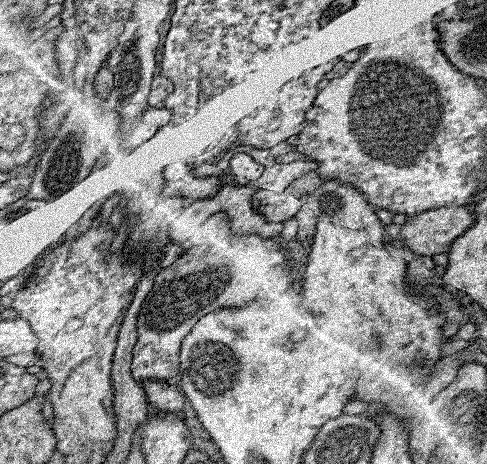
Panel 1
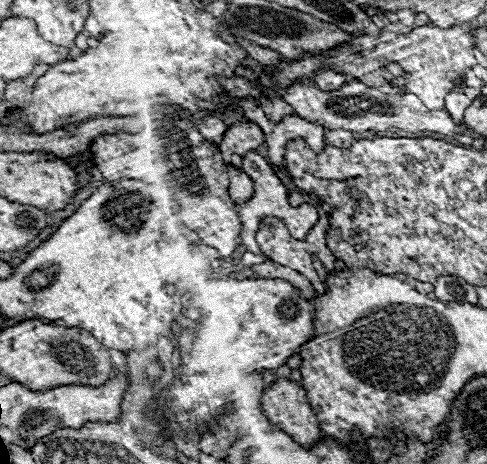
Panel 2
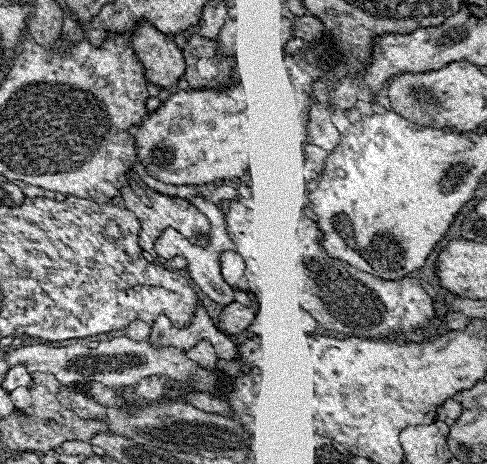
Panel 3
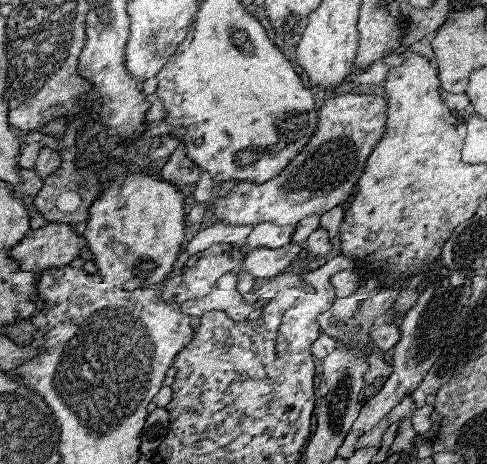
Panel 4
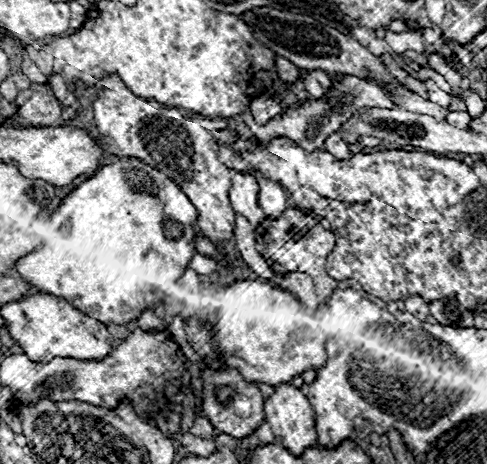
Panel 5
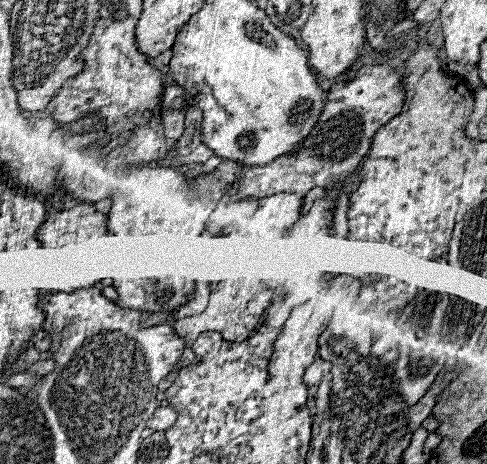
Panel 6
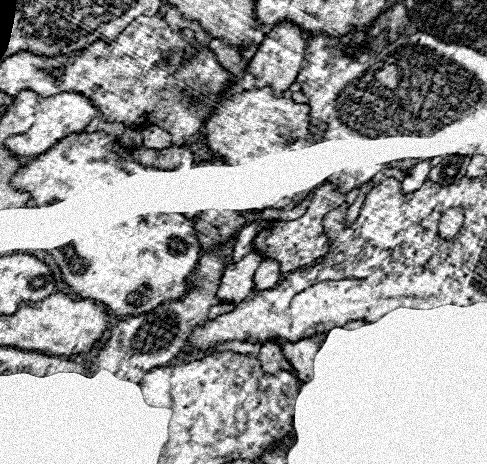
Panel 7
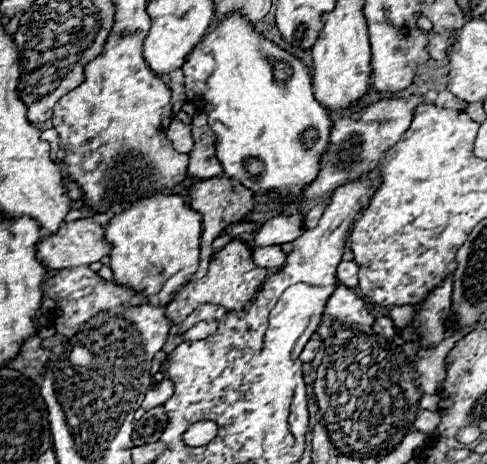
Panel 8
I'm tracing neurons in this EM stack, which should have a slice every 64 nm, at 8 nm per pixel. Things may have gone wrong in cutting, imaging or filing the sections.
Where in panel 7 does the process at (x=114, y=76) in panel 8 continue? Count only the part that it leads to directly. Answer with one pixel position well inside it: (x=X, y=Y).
(x=130, y=81)

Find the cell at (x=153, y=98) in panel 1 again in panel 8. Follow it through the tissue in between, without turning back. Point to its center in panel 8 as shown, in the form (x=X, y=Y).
(x=311, y=350)

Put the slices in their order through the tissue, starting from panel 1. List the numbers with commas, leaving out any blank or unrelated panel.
1, 2, 3, 4, 5, 6, 7, 8

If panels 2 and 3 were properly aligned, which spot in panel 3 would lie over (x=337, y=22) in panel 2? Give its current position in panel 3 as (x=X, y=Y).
(x=139, y=444)

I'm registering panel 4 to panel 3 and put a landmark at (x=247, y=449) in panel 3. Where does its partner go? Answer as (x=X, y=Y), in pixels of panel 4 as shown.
(x=448, y=264)

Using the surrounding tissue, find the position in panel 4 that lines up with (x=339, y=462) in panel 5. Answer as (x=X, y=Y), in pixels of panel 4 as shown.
(x=26, y=290)

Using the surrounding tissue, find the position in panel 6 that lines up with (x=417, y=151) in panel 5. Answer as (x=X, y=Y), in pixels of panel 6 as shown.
(x=305, y=455)

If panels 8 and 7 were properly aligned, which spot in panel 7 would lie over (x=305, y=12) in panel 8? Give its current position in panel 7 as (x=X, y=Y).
(x=20, y=285)

